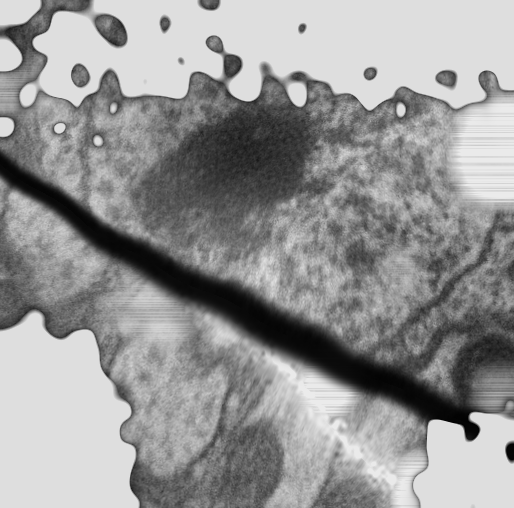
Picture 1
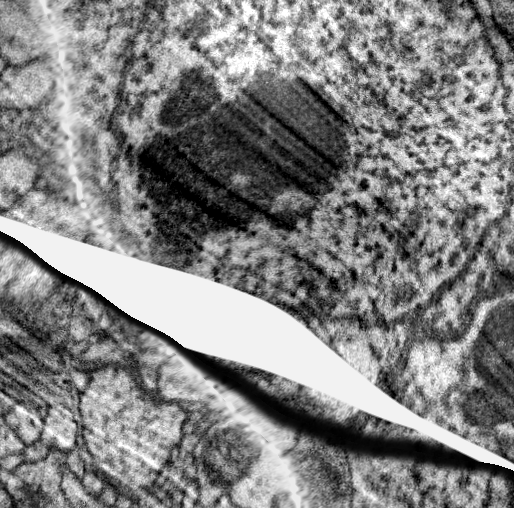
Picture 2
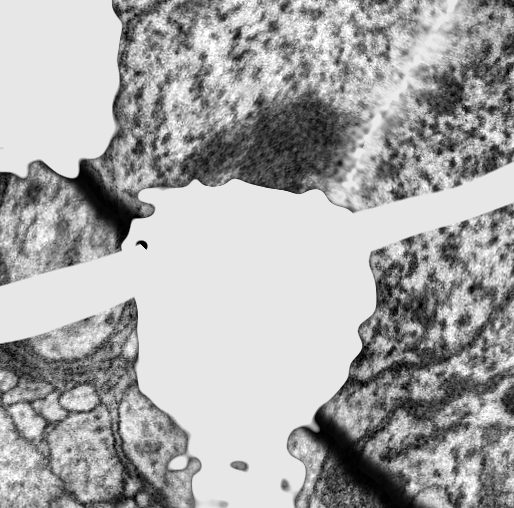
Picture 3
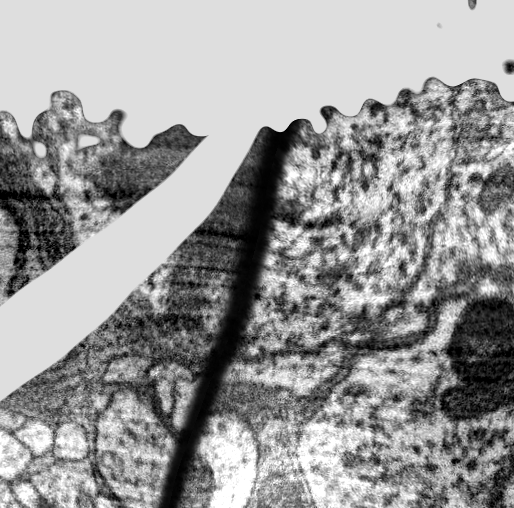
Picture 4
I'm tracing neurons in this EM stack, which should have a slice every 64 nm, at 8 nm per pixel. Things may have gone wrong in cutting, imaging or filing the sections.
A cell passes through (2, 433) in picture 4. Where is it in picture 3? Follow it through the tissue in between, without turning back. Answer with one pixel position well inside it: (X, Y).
(30, 426)

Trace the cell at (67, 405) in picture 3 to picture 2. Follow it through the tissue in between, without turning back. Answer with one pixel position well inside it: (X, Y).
(61, 430)

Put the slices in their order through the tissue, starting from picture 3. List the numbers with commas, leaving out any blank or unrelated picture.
3, 1, 4, 2

